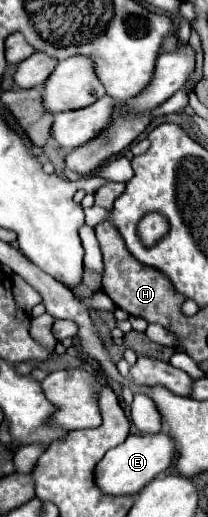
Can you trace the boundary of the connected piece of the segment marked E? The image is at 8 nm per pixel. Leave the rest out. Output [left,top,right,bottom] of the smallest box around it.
[96,432,176,496]

